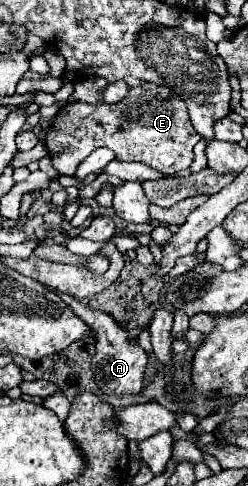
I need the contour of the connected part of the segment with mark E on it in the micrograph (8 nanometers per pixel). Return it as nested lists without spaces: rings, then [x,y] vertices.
[[[145,83],[131,87],[127,97],[115,105],[67,103],[59,109],[45,135],[53,167],[59,175],[75,175],[79,163],[99,147],[109,147],[117,161],[139,161],[165,175],[177,175],[193,163],[193,147],[199,135],[191,129],[187,105],[167,87]]]

